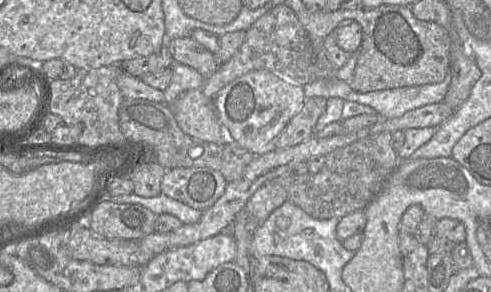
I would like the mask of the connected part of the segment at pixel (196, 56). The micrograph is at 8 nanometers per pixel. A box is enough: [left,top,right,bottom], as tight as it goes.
[167,36,221,80]

